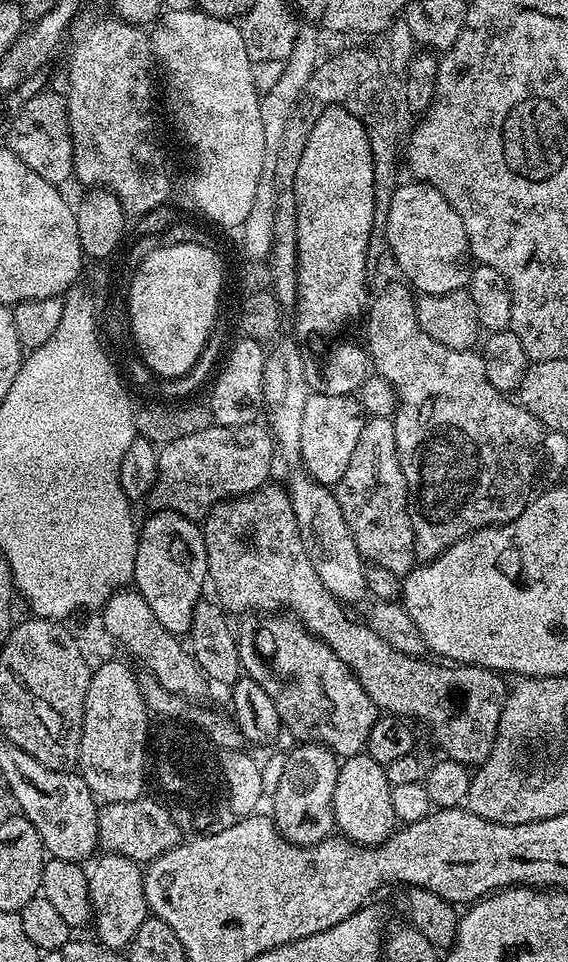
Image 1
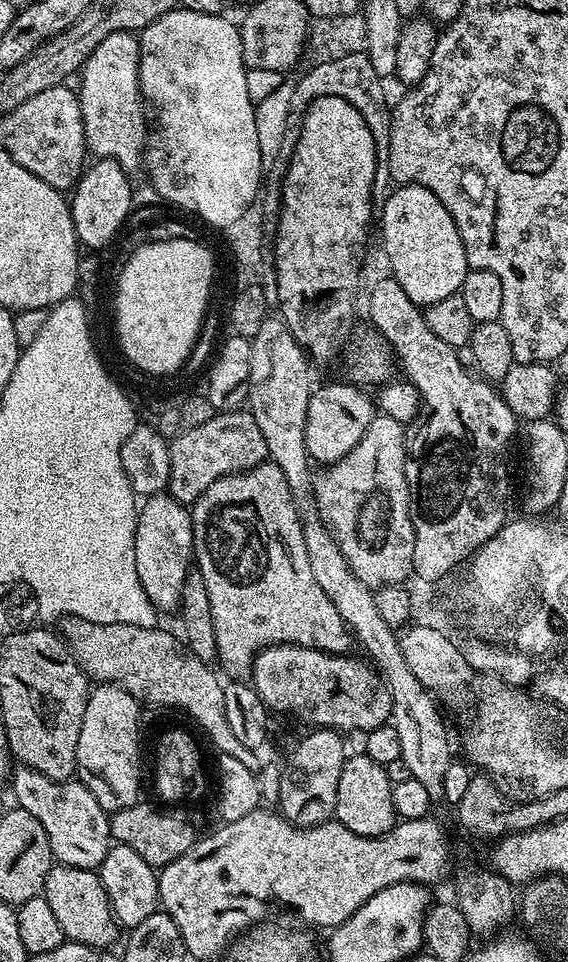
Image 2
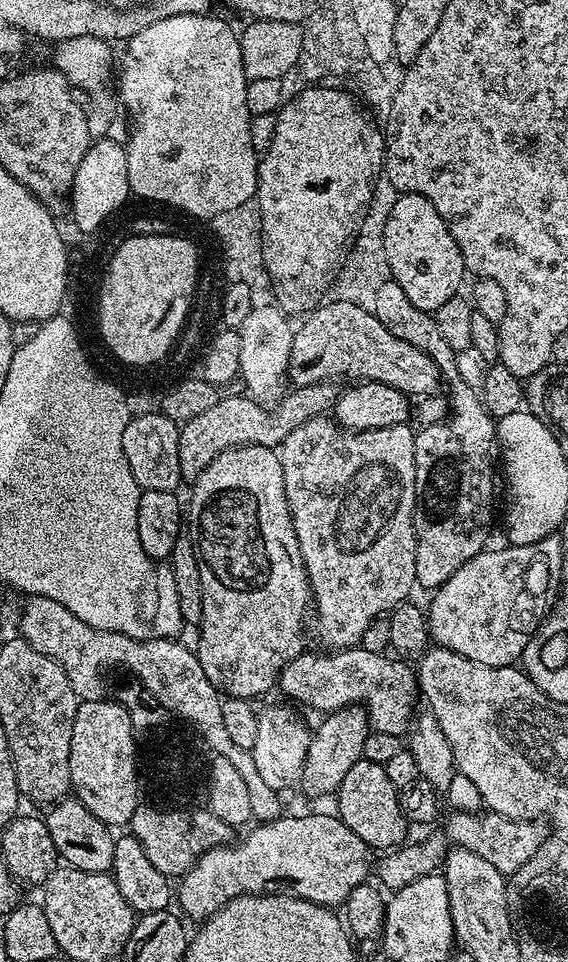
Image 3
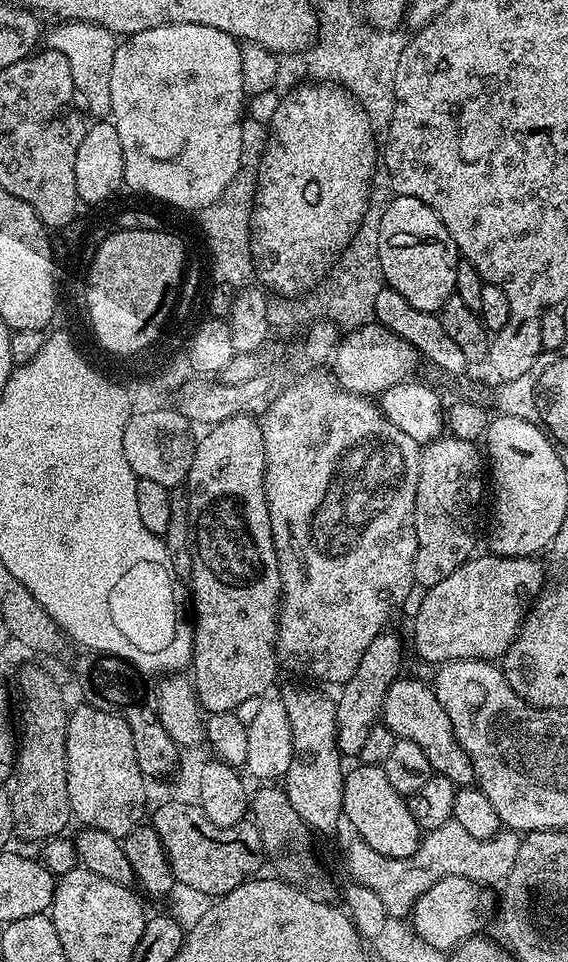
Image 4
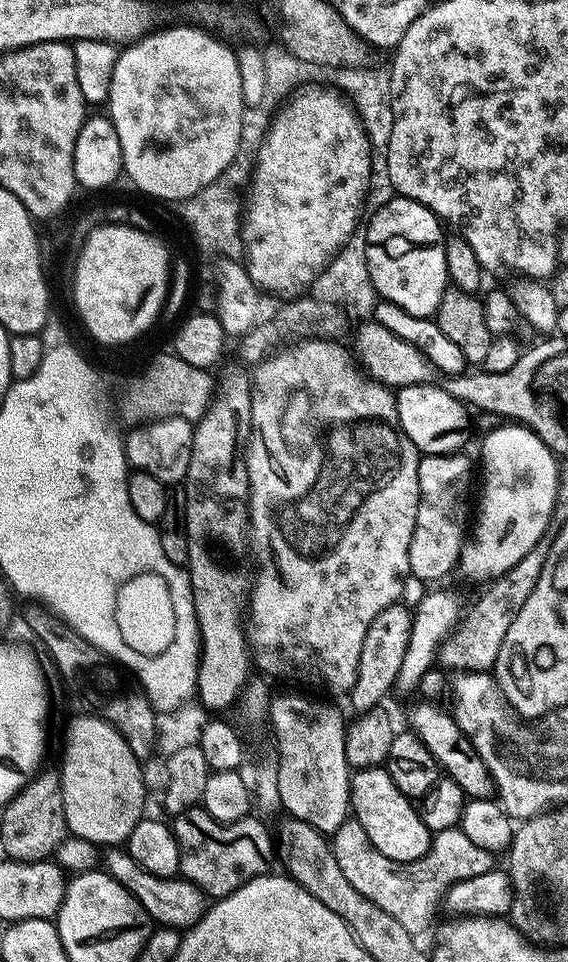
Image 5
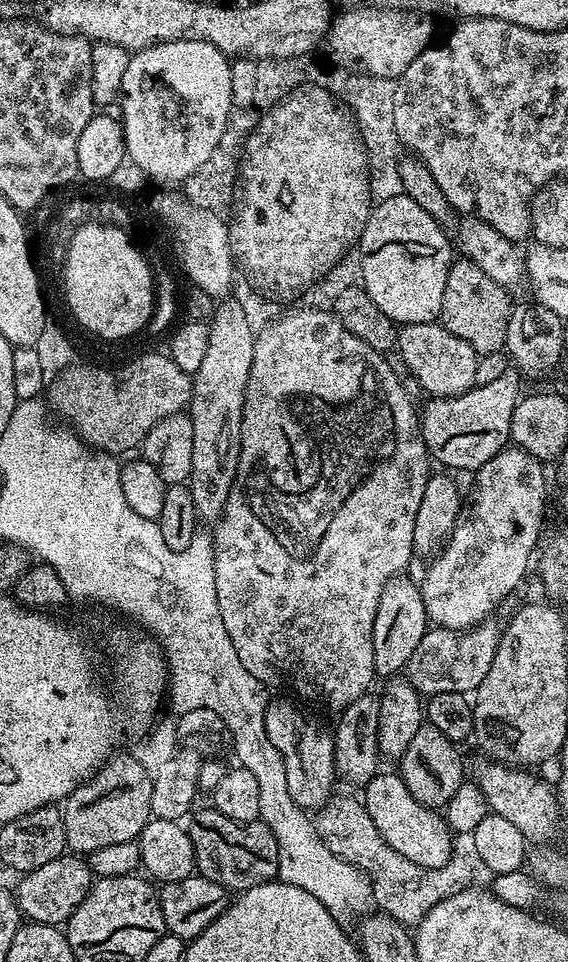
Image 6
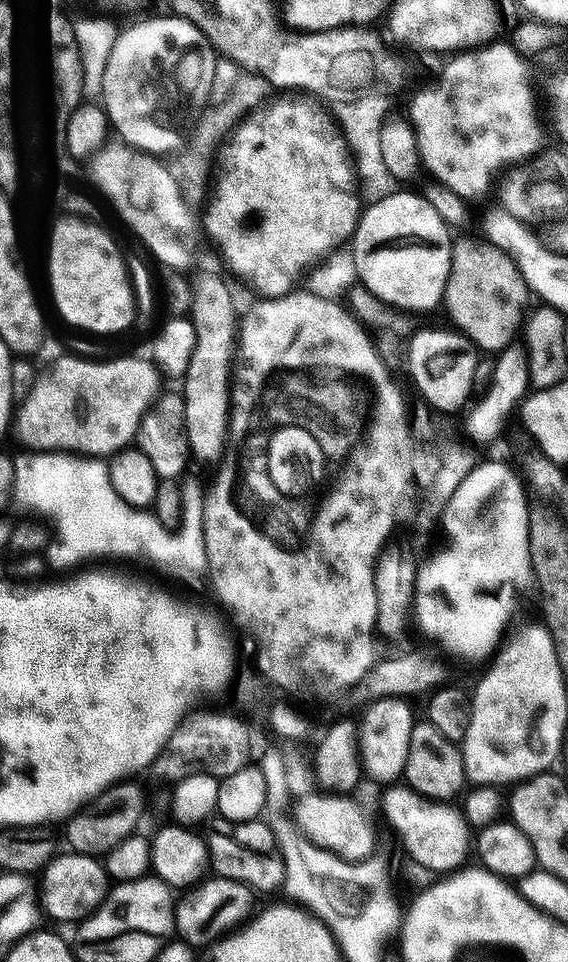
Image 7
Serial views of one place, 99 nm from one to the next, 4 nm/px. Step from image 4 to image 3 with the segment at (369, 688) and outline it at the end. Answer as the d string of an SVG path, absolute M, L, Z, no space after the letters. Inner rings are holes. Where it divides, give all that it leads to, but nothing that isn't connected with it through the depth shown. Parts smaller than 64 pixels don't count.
M359 706L341 708L338 712L329 712L324 720L311 733L309 750L305 756L302 785L308 792L335 793L342 778L346 778L346 770L354 766L364 755L366 738L370 731L368 712Z

